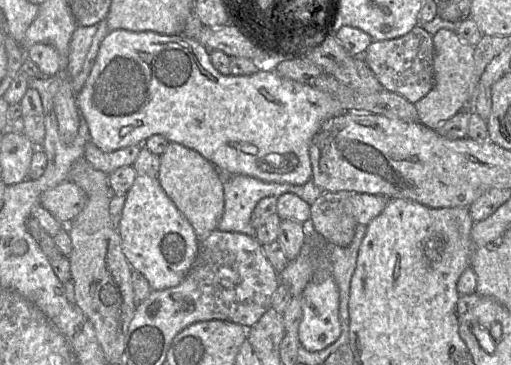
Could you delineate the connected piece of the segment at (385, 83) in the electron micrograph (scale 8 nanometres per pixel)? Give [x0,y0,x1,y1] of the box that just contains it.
[363,25,434,104]

